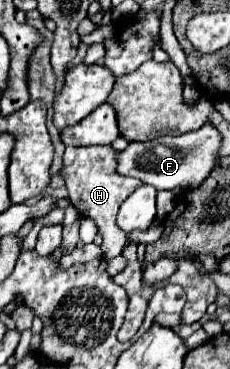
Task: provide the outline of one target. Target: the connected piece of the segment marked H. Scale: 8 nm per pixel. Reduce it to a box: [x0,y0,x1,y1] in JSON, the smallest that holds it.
[62,147,142,259]

